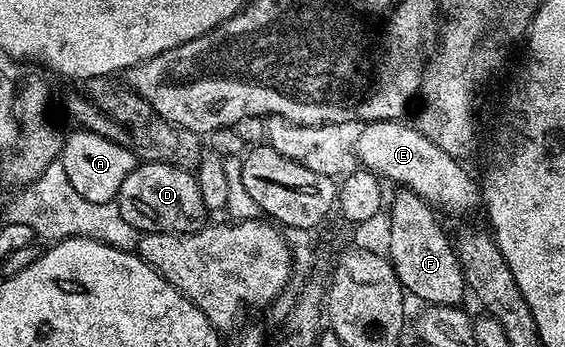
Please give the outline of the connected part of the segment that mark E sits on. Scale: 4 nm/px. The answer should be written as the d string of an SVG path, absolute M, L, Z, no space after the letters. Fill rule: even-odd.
M373 120L362 125L359 137L354 137L353 151L366 171L375 173L384 181L400 180L404 188L410 188L418 194L420 200L426 200L432 206L444 208L447 212L459 216L470 208L480 207L481 188L471 181L464 165L455 160L441 146L429 142L419 133L418 127L407 125L403 120Z

